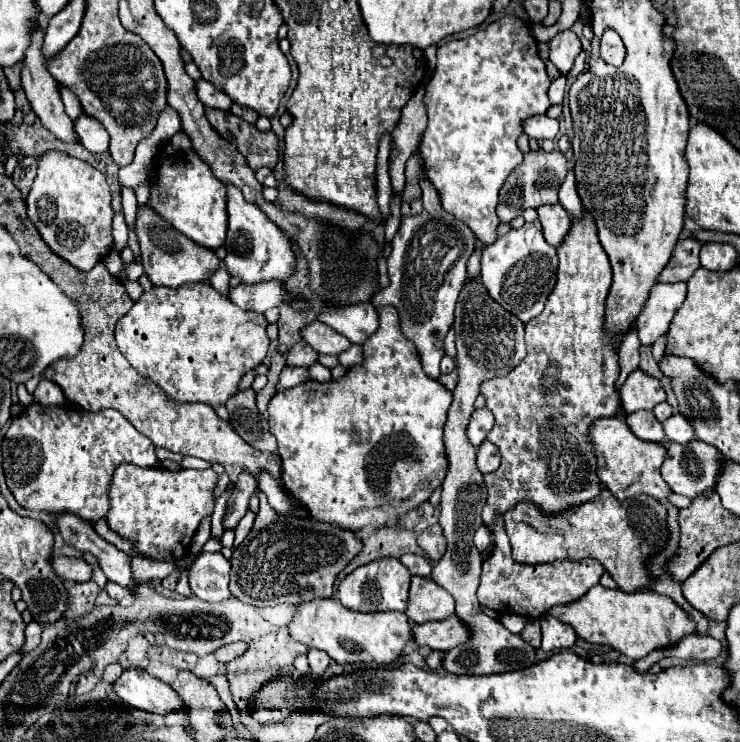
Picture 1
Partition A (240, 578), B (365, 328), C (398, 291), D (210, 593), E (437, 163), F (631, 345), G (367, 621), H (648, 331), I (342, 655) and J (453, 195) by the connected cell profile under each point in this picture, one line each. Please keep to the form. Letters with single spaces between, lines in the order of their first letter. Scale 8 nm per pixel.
A
B
C
D
E J
F
G I
H

